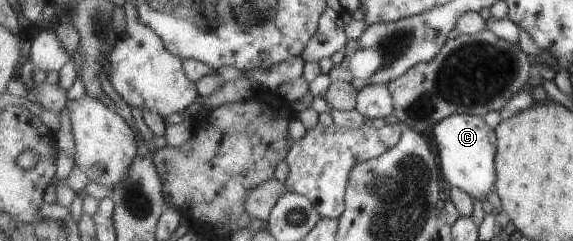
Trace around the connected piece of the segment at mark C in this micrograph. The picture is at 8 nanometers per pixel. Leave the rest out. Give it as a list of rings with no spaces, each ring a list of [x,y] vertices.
[[[452,114],[434,125],[434,133],[442,174],[451,187],[457,187],[474,199],[484,199],[496,192],[497,149],[499,137],[483,117],[468,114]]]

